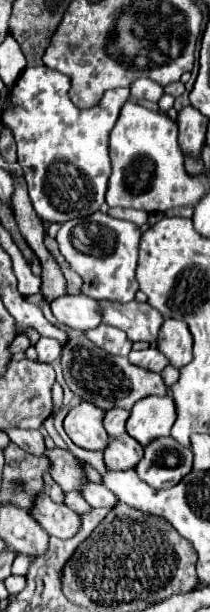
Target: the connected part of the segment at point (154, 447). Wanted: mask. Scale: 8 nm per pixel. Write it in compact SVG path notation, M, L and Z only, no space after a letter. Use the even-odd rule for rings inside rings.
M172 437L154 439L144 447L144 457L134 469L154 489L174 487L192 469L192 449L182 447Z

